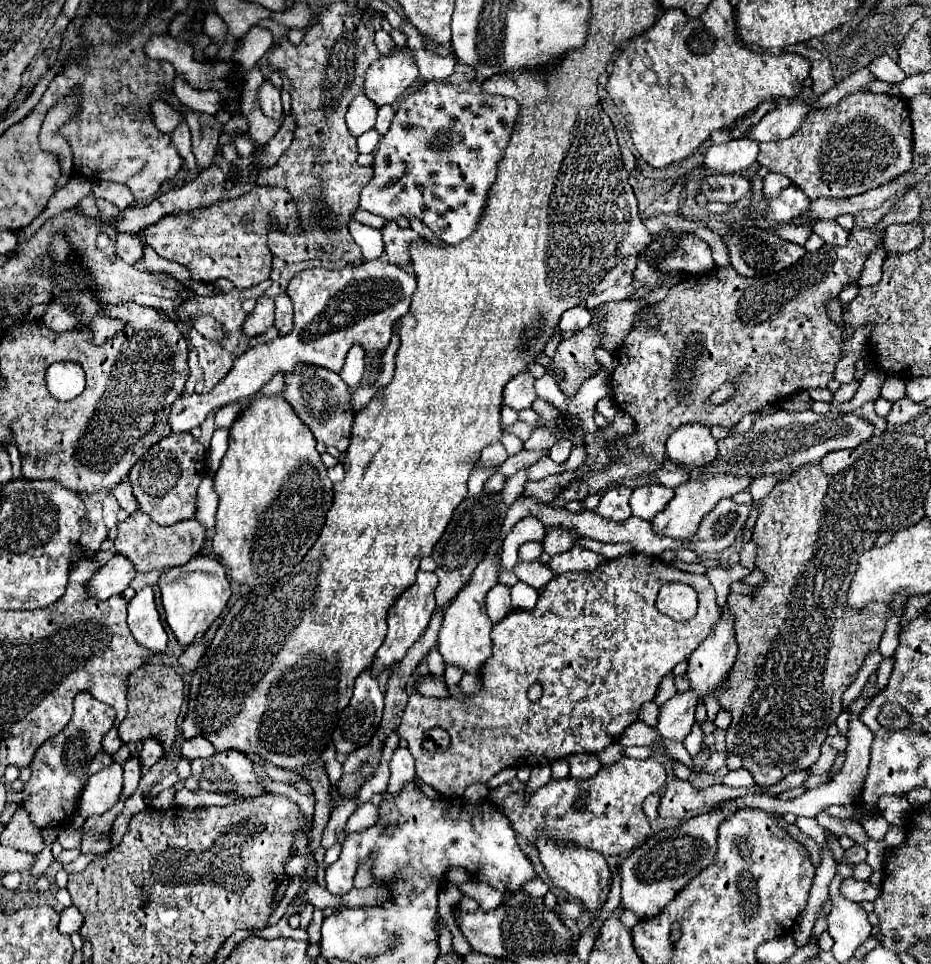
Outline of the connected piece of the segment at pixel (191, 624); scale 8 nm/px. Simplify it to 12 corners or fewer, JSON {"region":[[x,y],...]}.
{"region":[[202,554],[166,570],[158,586],[178,644],[222,614],[230,582]]}

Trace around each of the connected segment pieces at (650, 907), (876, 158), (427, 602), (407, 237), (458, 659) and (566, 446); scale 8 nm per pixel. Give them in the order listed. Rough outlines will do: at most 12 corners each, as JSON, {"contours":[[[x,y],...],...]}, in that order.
{"contours":[[[780,798],[726,800],[660,830],[620,866],[624,908],[656,916],[714,862],[736,808]],[[856,92],[812,110],[758,164],[808,200],[912,168],[906,100]],[[418,572],[396,600],[372,674],[400,662],[436,608],[438,576]],[[396,222],[382,228],[386,256],[392,264],[410,262],[410,242],[422,240]],[[486,556],[444,610],[438,652],[480,674],[492,656],[486,592],[498,558]],[[560,439],[549,451],[557,464],[570,455],[573,444]]]}

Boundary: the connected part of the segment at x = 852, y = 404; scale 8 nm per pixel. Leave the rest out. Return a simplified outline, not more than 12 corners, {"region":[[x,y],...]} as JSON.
{"region":[[868,372],[858,394],[838,406],[854,412],[866,402],[880,398],[884,374]]}

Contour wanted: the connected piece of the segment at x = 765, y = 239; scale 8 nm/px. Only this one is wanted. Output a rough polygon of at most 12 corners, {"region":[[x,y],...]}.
{"region":[[746,228],[724,236],[742,276],[780,272],[804,246]]}

